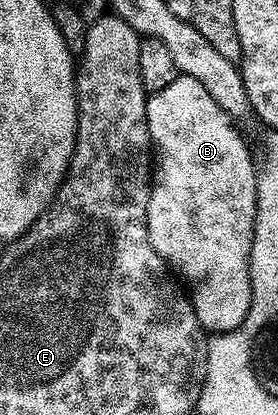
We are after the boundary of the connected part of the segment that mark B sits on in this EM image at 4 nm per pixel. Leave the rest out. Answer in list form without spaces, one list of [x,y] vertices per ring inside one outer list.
[[[186,74],[180,75],[167,88],[154,90],[148,95],[149,103],[147,104],[147,128],[149,129],[149,141],[151,143],[152,153],[155,155],[155,177],[152,179],[149,188],[149,203],[147,204],[147,236],[151,240],[151,248],[159,252],[159,256],[173,271],[174,275],[183,279],[187,287],[187,293],[193,299],[195,316],[199,316],[199,324],[210,335],[226,334],[239,324],[247,316],[251,308],[251,276],[249,275],[249,257],[251,256],[251,244],[253,243],[253,233],[255,232],[255,212],[257,211],[257,172],[258,167],[255,165],[255,158],[249,155],[249,146],[245,143],[243,135],[237,131],[238,123],[211,100],[211,92]]]

